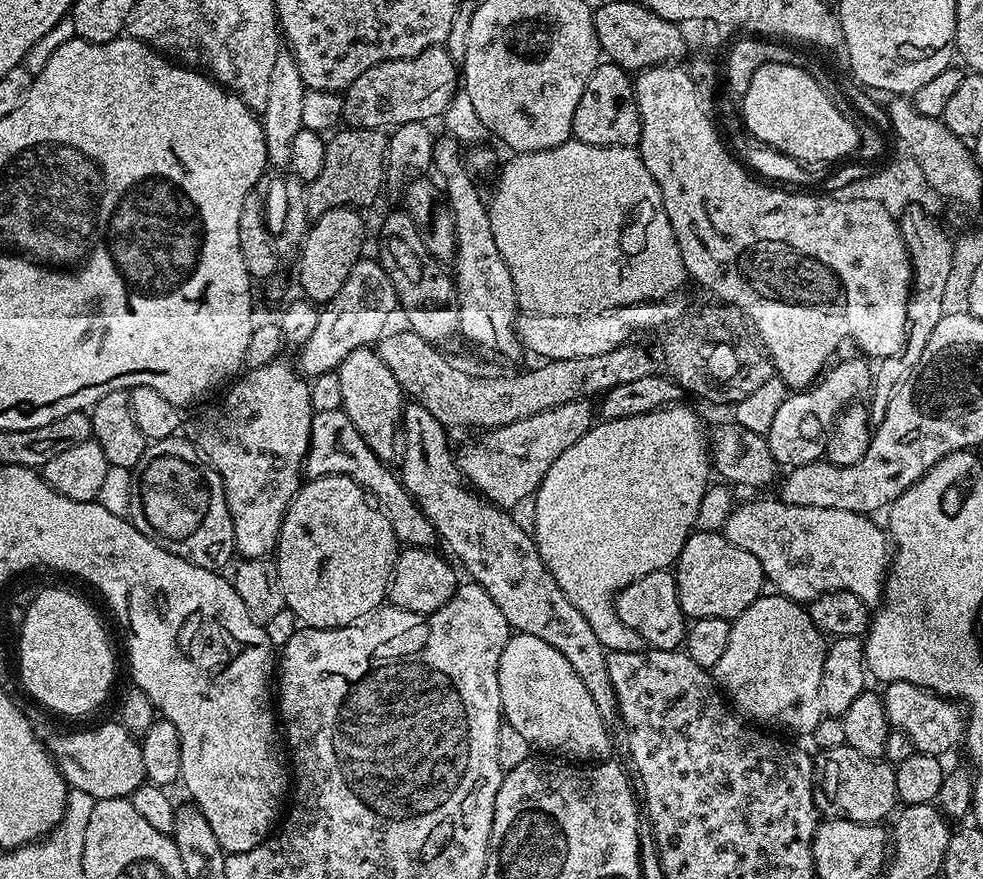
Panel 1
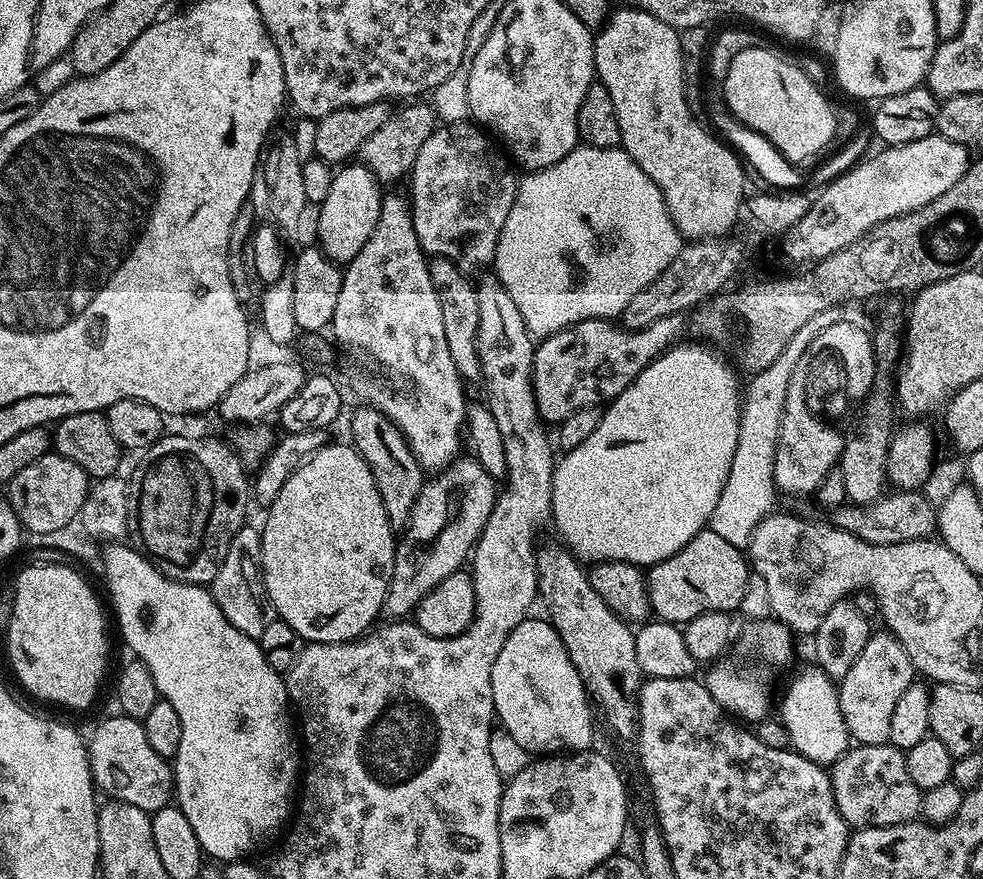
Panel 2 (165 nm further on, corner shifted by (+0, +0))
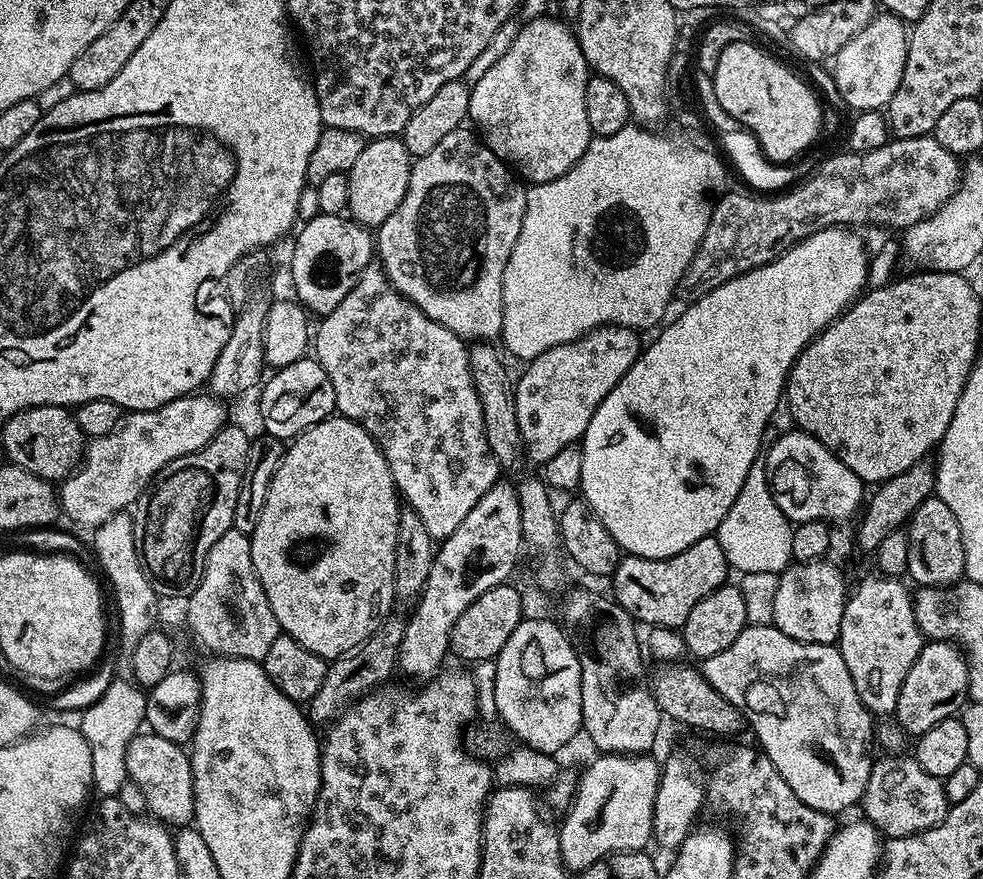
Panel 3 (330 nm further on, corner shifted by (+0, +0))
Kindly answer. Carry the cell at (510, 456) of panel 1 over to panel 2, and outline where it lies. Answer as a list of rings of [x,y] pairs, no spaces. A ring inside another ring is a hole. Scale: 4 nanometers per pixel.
[[[471,454],[461,455],[433,476],[436,476],[433,480],[432,477],[425,479],[414,502],[406,527],[408,536],[401,535],[396,545],[394,570],[382,609],[383,615],[392,622],[411,617],[418,602],[422,602],[438,582],[465,567],[496,505],[497,481]]]

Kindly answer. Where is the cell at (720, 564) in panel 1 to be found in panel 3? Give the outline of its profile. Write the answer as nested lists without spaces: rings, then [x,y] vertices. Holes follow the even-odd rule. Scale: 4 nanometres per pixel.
[[[715,535],[698,538],[694,546],[686,546],[678,554],[670,558],[642,558],[641,556],[625,555],[618,567],[613,570],[610,577],[612,583],[611,595],[616,603],[626,610],[632,619],[641,625],[655,626],[657,628],[683,629],[686,618],[690,618],[690,610],[706,598],[706,594],[714,594],[714,590],[721,588],[729,579],[730,569],[726,562],[726,554],[722,554],[722,546],[717,542]]]

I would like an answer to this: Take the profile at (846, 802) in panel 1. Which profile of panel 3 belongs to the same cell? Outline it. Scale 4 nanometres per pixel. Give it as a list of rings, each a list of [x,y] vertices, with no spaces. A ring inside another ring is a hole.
[[[884,754],[881,757],[881,760],[877,759],[873,763],[870,778],[866,782],[866,790],[862,801],[863,819],[874,825],[877,832],[884,838],[913,836],[942,823],[950,807],[946,798],[944,782],[934,778],[934,774],[926,774],[926,770],[922,770],[922,766],[918,766],[916,759],[908,757],[907,760],[904,754]]]

